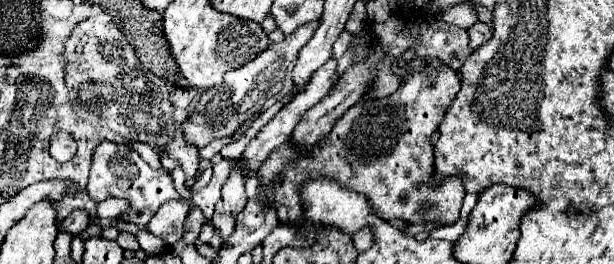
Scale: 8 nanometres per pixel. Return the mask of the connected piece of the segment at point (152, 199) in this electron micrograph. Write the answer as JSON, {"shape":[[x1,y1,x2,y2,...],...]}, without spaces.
{"shape":[[102,142,92,160,90,168,90,180,88,180,88,194,92,200,102,202,106,198,124,198,130,202,130,208,118,216,122,222,130,222,136,226,144,226,150,222,150,218,158,212,158,208,166,200,180,200,182,196,176,192,172,174,158,168,150,168,136,150,132,150,126,144,114,144,114,142]]}

